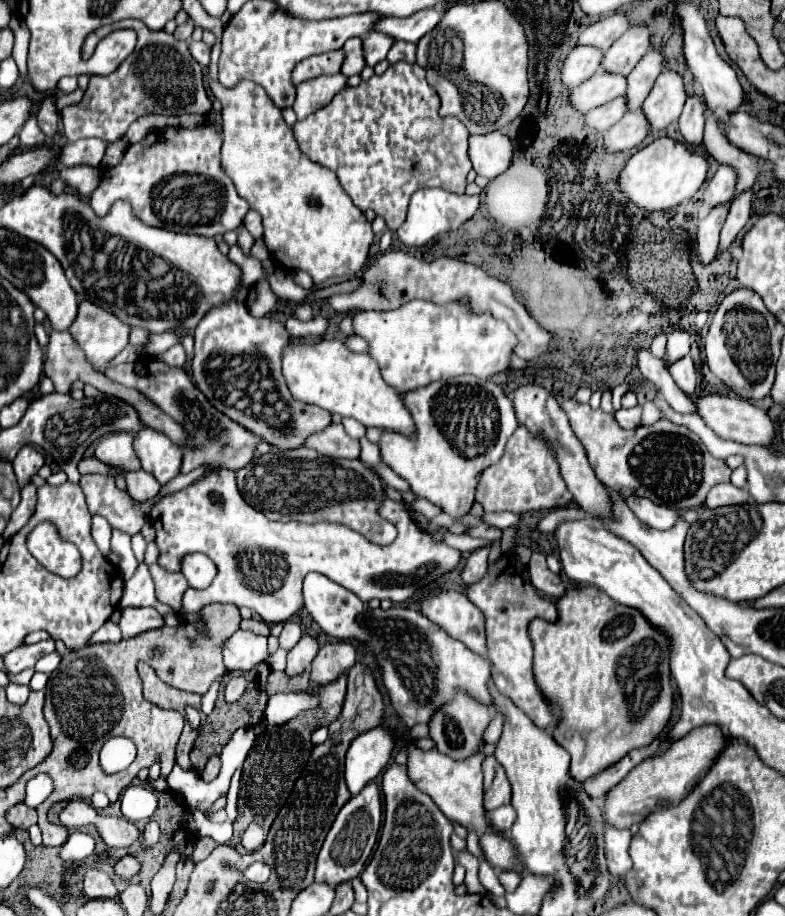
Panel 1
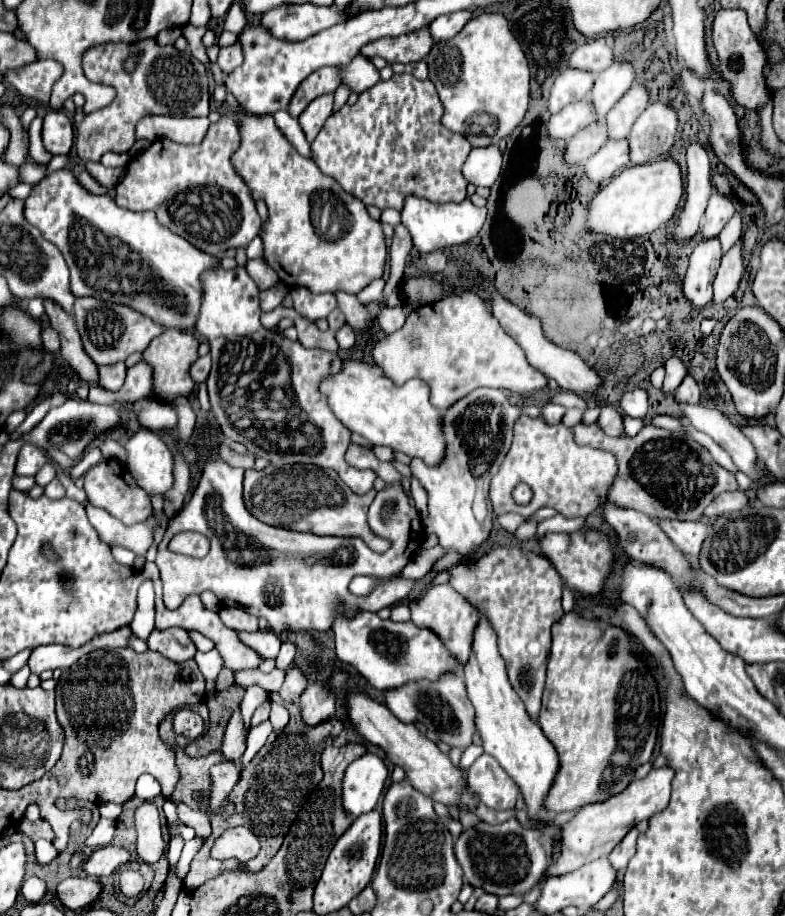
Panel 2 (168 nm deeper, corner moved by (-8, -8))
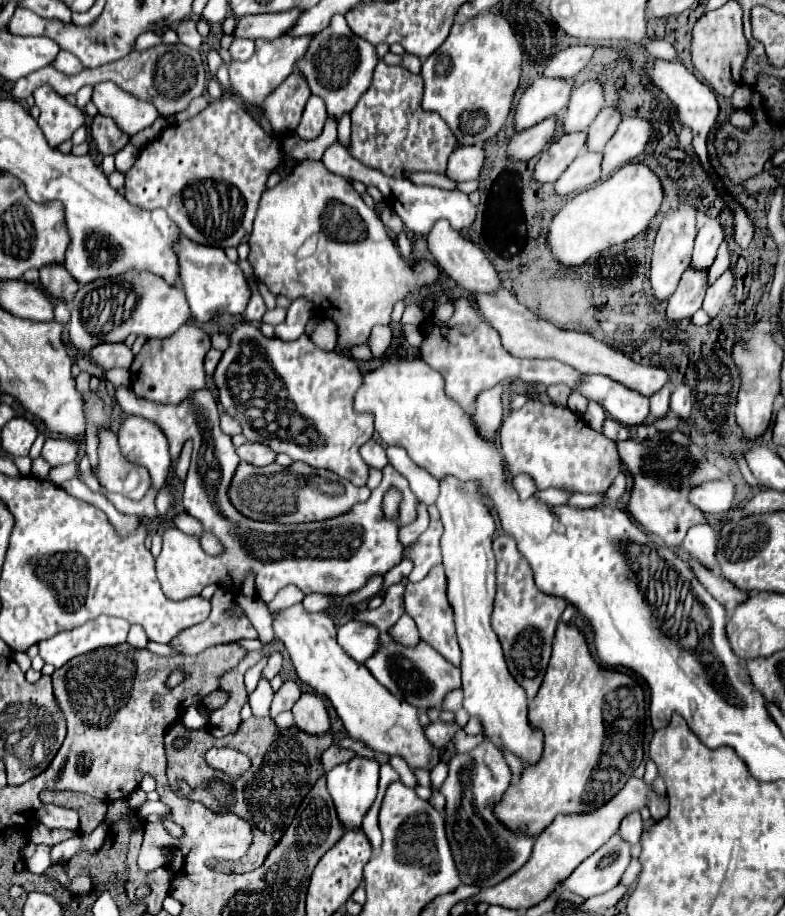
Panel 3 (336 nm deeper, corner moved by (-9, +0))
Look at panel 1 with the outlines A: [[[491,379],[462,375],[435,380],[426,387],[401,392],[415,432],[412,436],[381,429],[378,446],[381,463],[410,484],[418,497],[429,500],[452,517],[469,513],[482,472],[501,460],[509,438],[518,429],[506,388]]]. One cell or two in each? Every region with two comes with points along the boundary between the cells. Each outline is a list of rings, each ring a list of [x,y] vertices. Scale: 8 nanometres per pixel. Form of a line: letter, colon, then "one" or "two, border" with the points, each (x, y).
A: one

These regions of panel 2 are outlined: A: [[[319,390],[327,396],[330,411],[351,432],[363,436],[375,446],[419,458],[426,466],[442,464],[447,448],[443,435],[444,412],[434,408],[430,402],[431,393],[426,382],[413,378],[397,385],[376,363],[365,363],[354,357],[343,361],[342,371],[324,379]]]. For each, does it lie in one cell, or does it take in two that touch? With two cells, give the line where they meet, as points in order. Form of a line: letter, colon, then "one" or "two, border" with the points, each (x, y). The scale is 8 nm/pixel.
A: one

